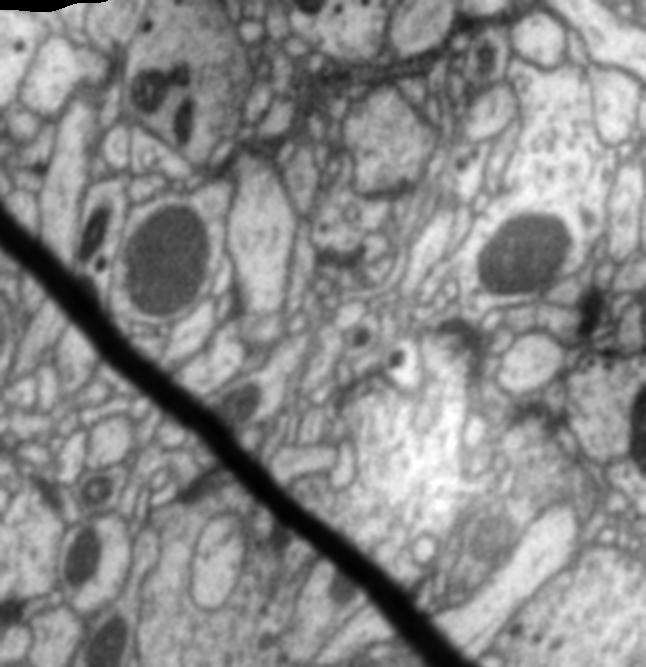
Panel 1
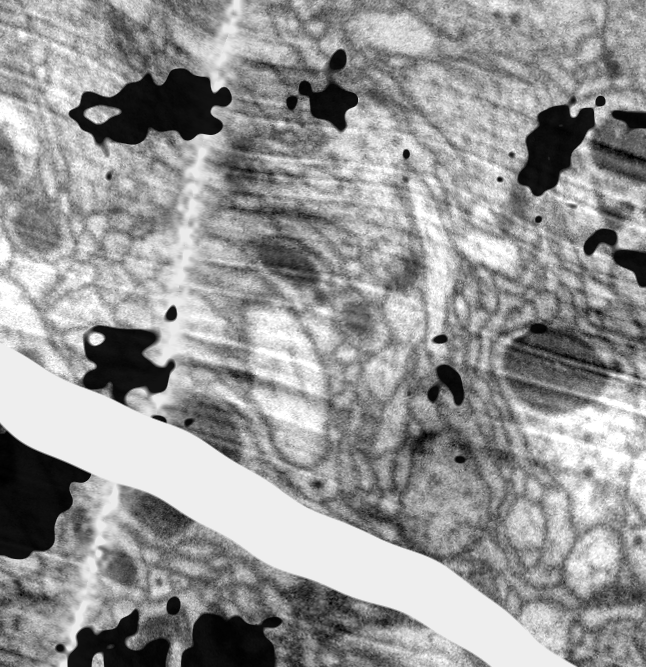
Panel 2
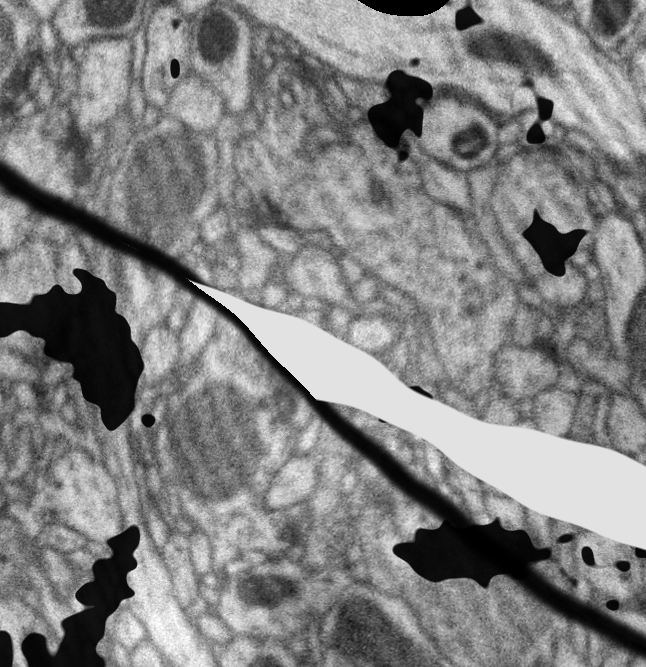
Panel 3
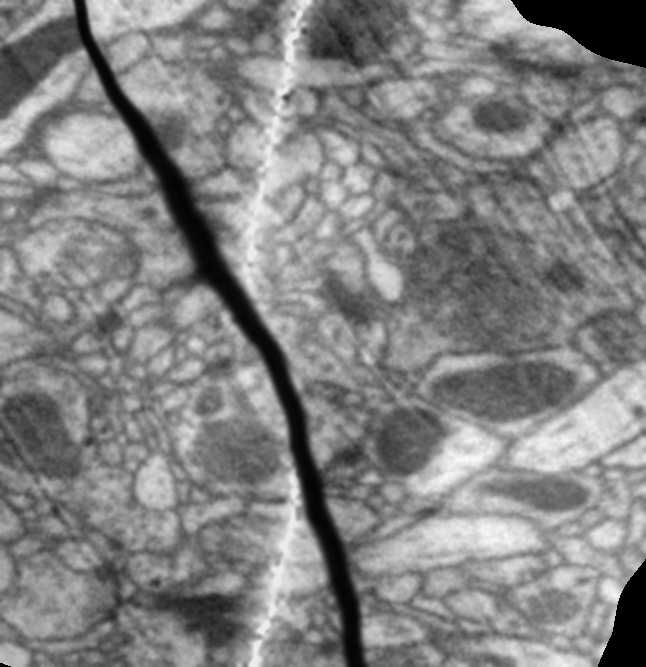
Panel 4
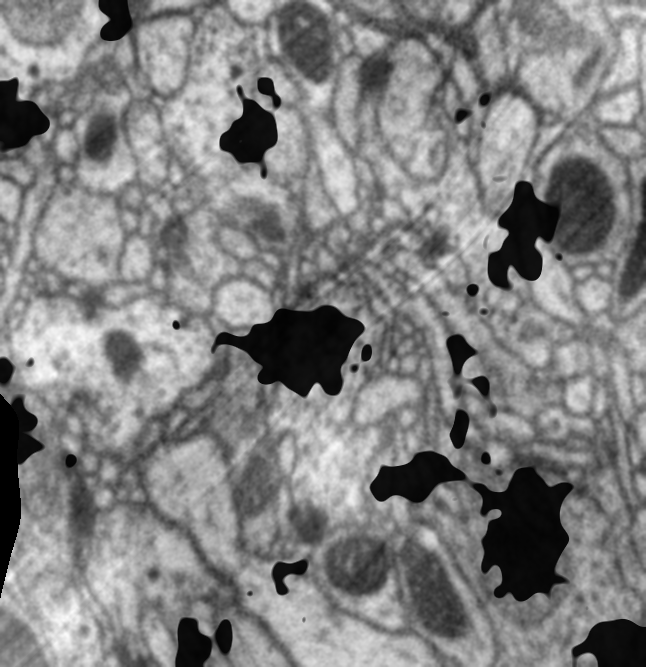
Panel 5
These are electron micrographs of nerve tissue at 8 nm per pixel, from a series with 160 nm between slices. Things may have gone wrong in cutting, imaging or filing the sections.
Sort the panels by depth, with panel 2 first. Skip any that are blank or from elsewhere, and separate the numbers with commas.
2, 1, 5, 4, 3

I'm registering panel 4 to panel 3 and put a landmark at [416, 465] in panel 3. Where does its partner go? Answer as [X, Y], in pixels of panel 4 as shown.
[315, 255]

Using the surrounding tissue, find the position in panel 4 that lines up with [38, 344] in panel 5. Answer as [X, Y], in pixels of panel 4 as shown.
[152, 664]

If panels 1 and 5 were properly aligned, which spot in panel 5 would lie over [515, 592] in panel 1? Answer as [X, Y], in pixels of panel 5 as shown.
[216, 549]

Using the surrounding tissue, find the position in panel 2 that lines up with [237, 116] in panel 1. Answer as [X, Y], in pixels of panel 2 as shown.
[232, 610]

